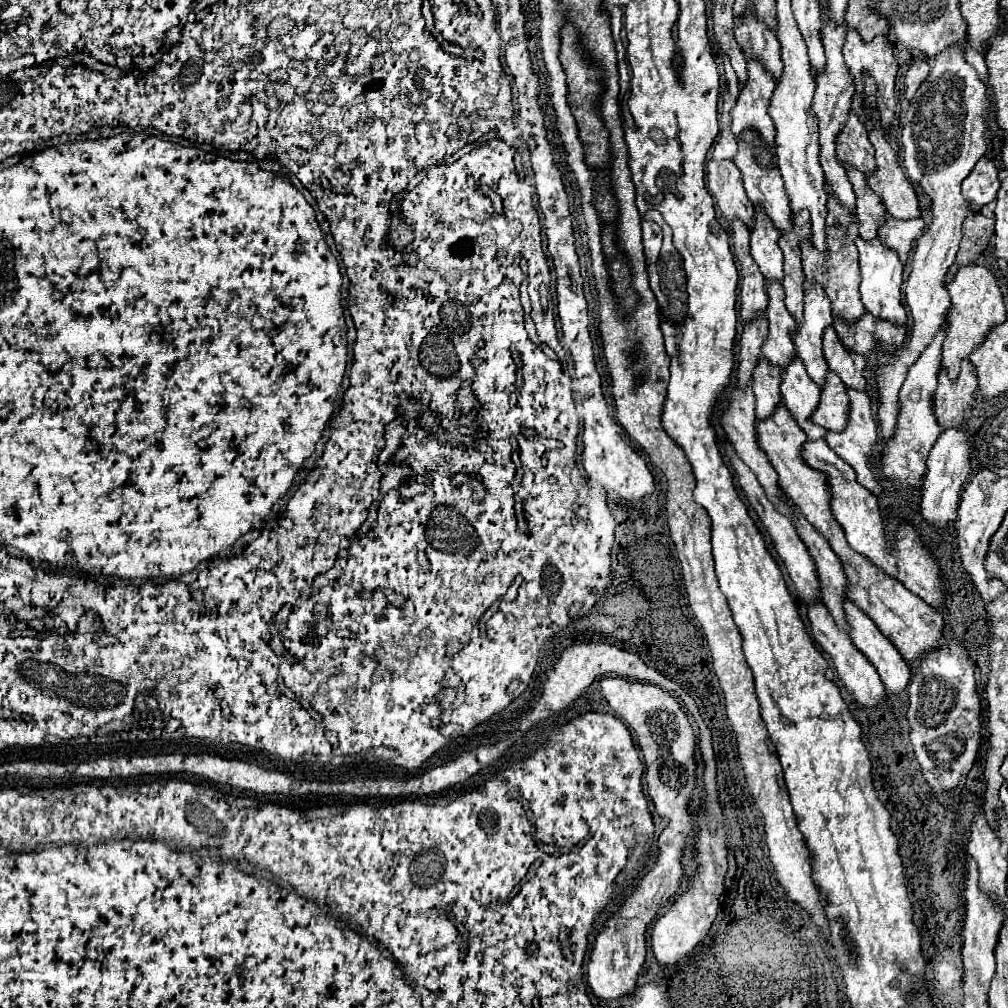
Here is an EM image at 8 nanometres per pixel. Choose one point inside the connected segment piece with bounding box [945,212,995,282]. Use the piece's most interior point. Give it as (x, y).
(977, 230)

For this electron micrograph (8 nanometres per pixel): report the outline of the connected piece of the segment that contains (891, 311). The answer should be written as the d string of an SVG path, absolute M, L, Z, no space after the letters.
M857 236L855 246L859 250L859 268L861 268L861 302L869 314L875 318L893 322L893 324L907 324L907 312L901 304L901 284L903 284L903 264L899 262L897 254L885 248L879 238L863 240Z

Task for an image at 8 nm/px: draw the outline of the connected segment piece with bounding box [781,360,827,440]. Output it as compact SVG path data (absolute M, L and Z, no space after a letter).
M793 360L787 370L781 372L783 384L783 404L791 412L791 416L797 420L797 424L803 428L809 440L821 440L827 436L825 428L819 428L811 424L811 412L815 412L815 404L819 404L819 386L807 376L803 362Z

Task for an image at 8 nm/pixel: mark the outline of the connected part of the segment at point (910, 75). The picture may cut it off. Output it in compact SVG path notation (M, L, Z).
M927 58L917 60L917 62L913 62L909 66L909 70L905 74L905 94L907 94L907 100L913 98L915 90L921 86L921 82L927 78L927 74L929 74L929 62L927 62Z

